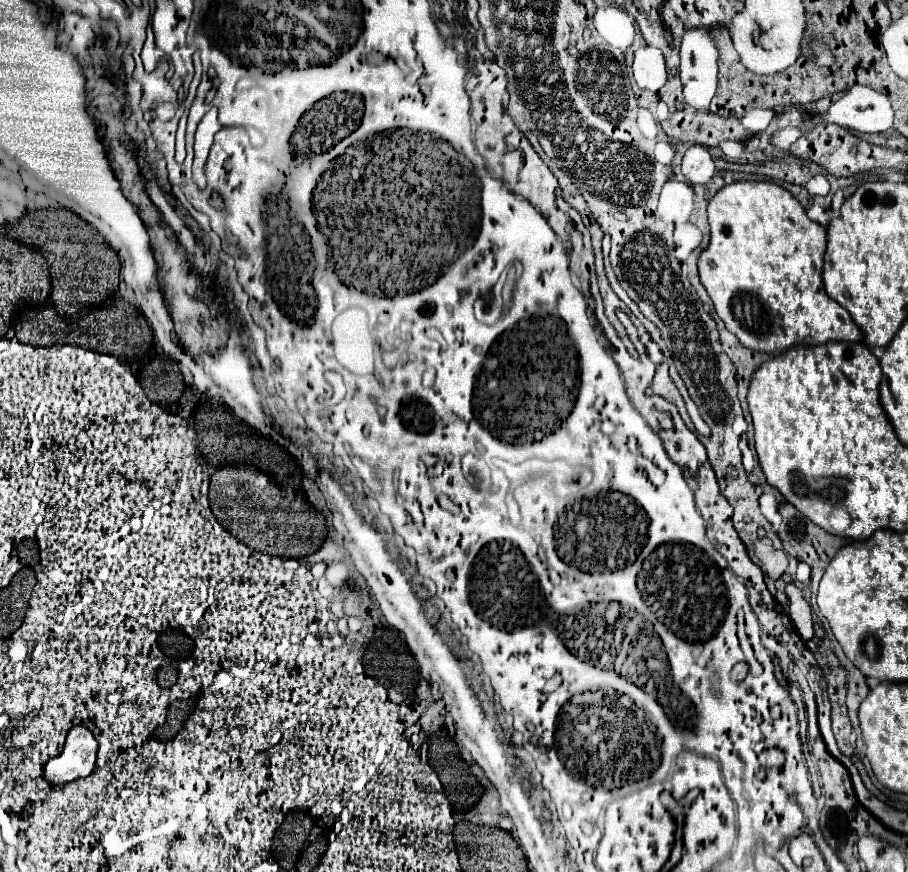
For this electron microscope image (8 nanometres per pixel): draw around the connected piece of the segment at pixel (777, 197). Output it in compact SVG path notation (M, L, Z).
M739 180L723 186L707 206L711 240L699 254L699 276L711 296L719 318L737 340L769 354L779 354L795 344L825 344L829 340L861 342L863 334L851 314L827 296L821 280L825 254L825 228L807 218L799 200L779 184Z

